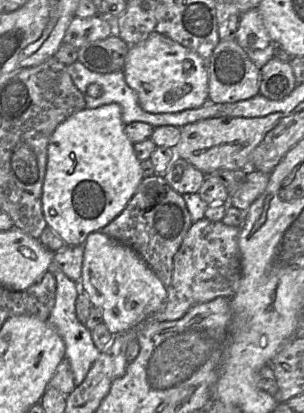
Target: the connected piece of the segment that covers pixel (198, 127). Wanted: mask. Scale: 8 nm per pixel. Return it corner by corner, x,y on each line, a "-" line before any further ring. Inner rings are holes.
275,112
263,117
221,116
186,124
180,128
181,137
173,147
174,152
206,175
220,169
245,170
249,173
254,171
249,166
250,154
287,114

